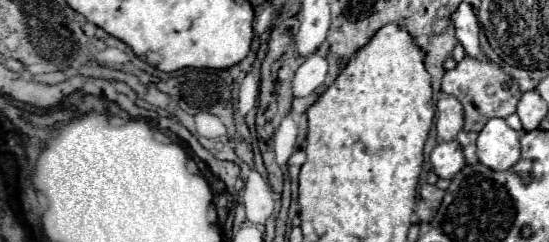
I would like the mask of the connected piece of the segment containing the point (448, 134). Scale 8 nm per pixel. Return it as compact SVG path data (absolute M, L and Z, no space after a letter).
M444 95L436 103L436 139L452 141L464 127L462 103L450 95Z

